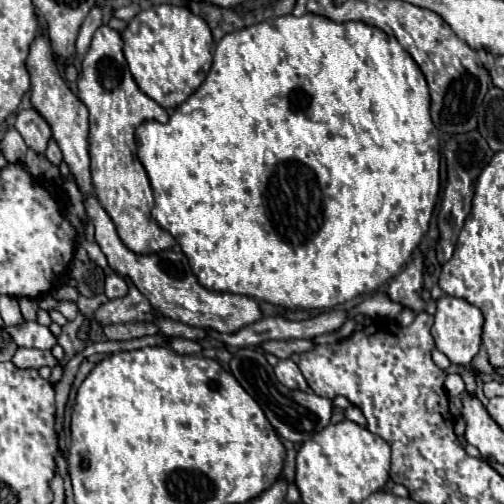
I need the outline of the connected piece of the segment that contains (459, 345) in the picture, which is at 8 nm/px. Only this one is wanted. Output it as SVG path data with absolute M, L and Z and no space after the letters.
M443 295L437 301L437 313L435 313L435 323L431 329L431 335L435 339L437 349L447 355L451 363L457 365L471 365L473 357L479 353L481 347L481 331L483 331L483 315L475 305L469 305L465 299L449 297Z

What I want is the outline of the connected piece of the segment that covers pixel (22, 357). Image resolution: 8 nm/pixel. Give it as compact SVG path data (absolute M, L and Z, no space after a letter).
M19 347L11 361L19 369L41 369L41 367L57 367L59 365L59 361L51 355L51 351L25 349L25 347Z

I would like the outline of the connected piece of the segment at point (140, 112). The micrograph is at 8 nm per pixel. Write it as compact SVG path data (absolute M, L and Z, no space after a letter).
M101 25L95 31L91 47L83 59L83 73L77 81L77 87L79 87L79 99L89 109L89 155L91 155L93 187L95 187L97 199L101 201L101 205L105 207L109 217L113 219L121 241L135 253L157 253L157 251L172 248L176 243L175 238L165 229L161 229L151 218L150 211L154 207L154 197L151 193L149 177L145 173L145 167L141 165L141 161L135 155L135 129L143 121L151 121L151 119L159 121L159 123L167 123L169 115L163 107L159 107L153 99L149 99L137 87L137 83L127 67L127 61L123 57L123 37L119 31L111 29L109 25Z

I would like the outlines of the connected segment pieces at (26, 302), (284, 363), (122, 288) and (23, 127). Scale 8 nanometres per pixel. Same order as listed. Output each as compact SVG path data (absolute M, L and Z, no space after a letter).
M17 299L19 301L19 307L21 307L21 315L27 319L27 321L35 321L37 319L37 311L39 311L39 305L35 299Z
M281 359L275 367L275 375L289 389L299 389L299 391L307 389L307 381L305 381L301 369L291 359Z
M117 273L107 275L107 279L105 279L105 295L109 299L117 299L117 297L127 295L127 283Z
M35 109L19 111L15 129L21 133L21 137L25 139L29 149L33 149L35 153L45 153L47 143L51 139L51 129L49 129L47 121Z

